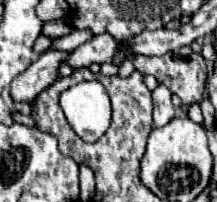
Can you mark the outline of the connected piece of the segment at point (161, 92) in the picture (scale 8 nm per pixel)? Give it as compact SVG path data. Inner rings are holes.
M157 85L151 97L153 97L153 125L165 127L175 117L175 107L171 103L171 91L163 85Z

